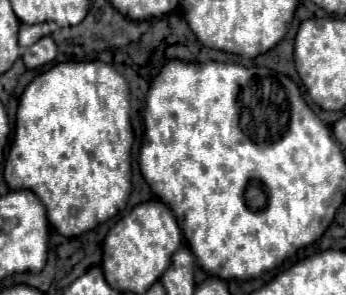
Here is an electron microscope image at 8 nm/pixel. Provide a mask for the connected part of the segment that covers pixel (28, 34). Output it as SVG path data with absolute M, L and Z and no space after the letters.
M21 24L21 30L19 30L19 46L21 48L27 48L27 46L33 46L37 40L41 40L41 36L47 36L49 34L49 26L47 24Z

